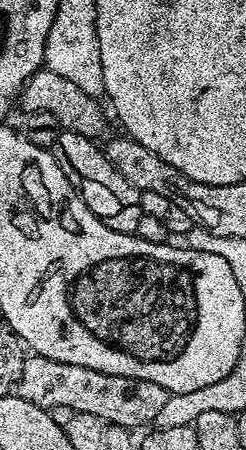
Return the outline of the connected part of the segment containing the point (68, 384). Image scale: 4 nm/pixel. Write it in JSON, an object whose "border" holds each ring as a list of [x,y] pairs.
{"border":[[[27,355],[23,358],[17,396],[42,409],[49,410],[56,406],[73,407],[75,413],[97,415],[107,425],[120,425],[132,431],[139,431],[142,425],[154,426],[169,394],[165,387],[157,387],[157,383],[149,383],[149,379],[109,375],[105,371],[77,367],[73,363],[57,363],[57,359]]]}

